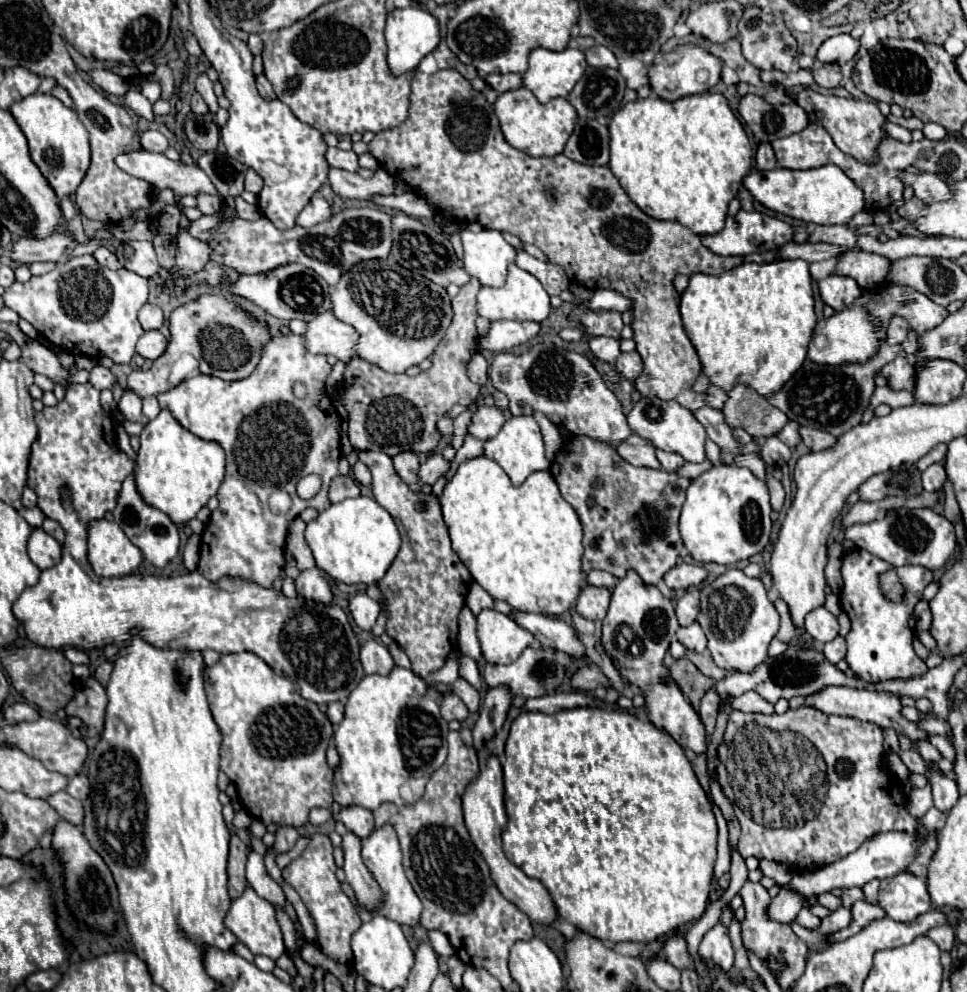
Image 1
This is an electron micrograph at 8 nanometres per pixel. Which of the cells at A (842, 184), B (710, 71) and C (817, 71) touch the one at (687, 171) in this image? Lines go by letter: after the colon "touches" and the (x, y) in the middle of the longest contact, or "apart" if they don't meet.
A: touches (745, 177)
B: touches (680, 97)
C: apart

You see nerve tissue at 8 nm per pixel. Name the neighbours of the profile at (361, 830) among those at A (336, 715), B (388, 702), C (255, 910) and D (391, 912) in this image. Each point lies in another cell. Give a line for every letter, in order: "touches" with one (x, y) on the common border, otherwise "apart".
A: apart
B: touches (358, 805)
C: apart
D: touches (370, 835)

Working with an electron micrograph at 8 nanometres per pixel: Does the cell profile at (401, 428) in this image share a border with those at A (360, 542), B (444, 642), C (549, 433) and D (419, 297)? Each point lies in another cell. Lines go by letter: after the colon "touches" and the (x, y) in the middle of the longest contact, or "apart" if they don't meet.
A: apart
B: touches (377, 451)
C: apart
D: touches (377, 365)

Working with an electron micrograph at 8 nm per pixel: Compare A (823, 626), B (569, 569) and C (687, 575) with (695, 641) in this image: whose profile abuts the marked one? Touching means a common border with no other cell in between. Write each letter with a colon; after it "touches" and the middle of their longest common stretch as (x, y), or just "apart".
A: apart
B: apart
C: apart

